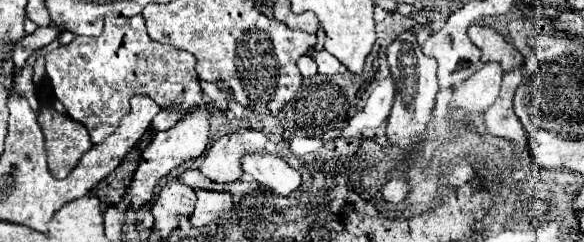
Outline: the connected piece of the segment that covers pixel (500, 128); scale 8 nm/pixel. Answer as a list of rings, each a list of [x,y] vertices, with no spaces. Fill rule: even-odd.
[[[522,63],[522,67],[508,71],[502,79],[500,97],[484,113],[486,131],[492,133],[492,135],[500,135],[500,137],[514,141],[516,153],[522,153],[522,149],[526,147],[526,131],[524,131],[522,123],[516,119],[516,113],[514,113],[514,107],[512,107],[514,91],[522,83],[522,75],[524,75],[524,63]]]

